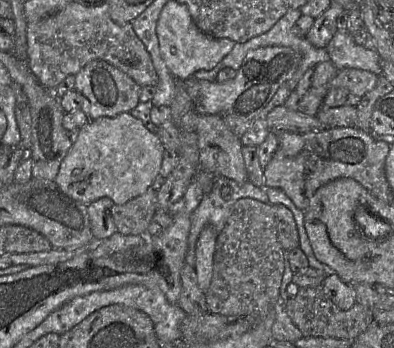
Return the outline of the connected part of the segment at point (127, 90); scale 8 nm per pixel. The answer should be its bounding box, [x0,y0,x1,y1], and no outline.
[74,60,141,120]

